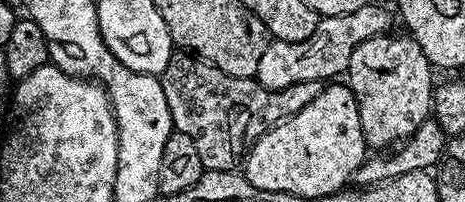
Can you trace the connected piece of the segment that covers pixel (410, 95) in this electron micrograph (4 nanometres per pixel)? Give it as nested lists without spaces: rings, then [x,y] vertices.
[[[381,33],[372,35],[366,41],[350,53],[350,65],[346,72],[346,82],[352,88],[356,95],[358,105],[358,117],[362,121],[362,133],[364,142],[372,149],[388,149],[393,145],[403,144],[405,140],[411,138],[415,131],[427,121],[432,109],[432,96],[434,94],[434,82],[432,83],[432,74],[434,68],[428,62],[422,49],[416,44],[415,39],[403,37],[399,39],[393,33]]]

